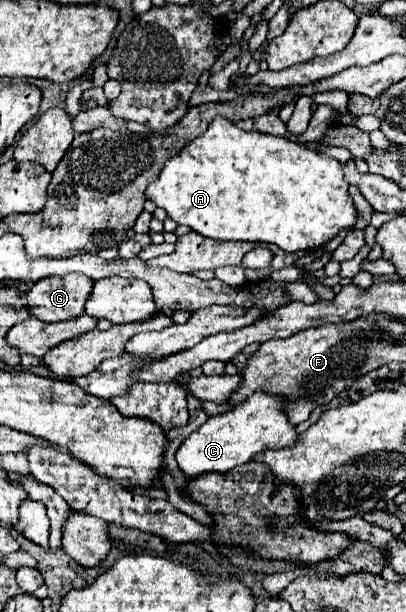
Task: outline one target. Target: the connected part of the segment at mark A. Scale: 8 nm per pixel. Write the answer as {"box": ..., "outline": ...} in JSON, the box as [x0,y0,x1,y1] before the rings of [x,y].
{"box":[146,116,356,252],"outline":[[[216,116],[202,136],[188,142],[164,164],[160,176],[146,188],[146,200],[164,208],[176,224],[186,224],[206,238],[270,242],[284,252],[320,248],[342,228],[356,222],[356,208],[348,194],[348,184],[344,184],[342,164],[338,160],[284,136],[244,132],[224,116]]]}

